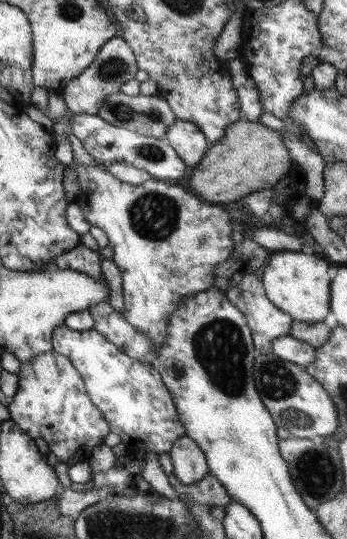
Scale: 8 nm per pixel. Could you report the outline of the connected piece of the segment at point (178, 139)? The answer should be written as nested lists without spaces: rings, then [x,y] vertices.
[[[176,119],[175,123],[166,131],[165,141],[169,143],[185,162],[188,175],[201,161],[201,158],[211,145],[198,125],[180,119]]]

